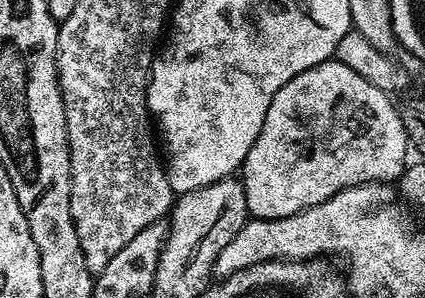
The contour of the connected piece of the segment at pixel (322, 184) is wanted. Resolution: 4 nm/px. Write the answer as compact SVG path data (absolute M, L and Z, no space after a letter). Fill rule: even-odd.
M336 61L320 63L303 73L299 73L299 77L291 77L291 81L287 81L287 85L283 85L283 89L279 89L279 93L275 93L275 97L271 101L271 109L267 109L267 121L263 121L263 129L259 129L259 137L255 137L255 141L251 145L251 149L247 153L244 164L239 171L240 178L245 185L245 192L247 193L247 209L250 216L254 219L282 219L283 217L291 217L303 209L314 207L331 197L335 197L335 193L339 193L348 187L363 185L364 183L396 180L407 166L405 159L407 140L400 110L389 99L392 98L386 92L375 89L375 85L371 85L371 81L363 81L363 77L359 77L359 73L354 73L352 69L347 69L347 65Z

